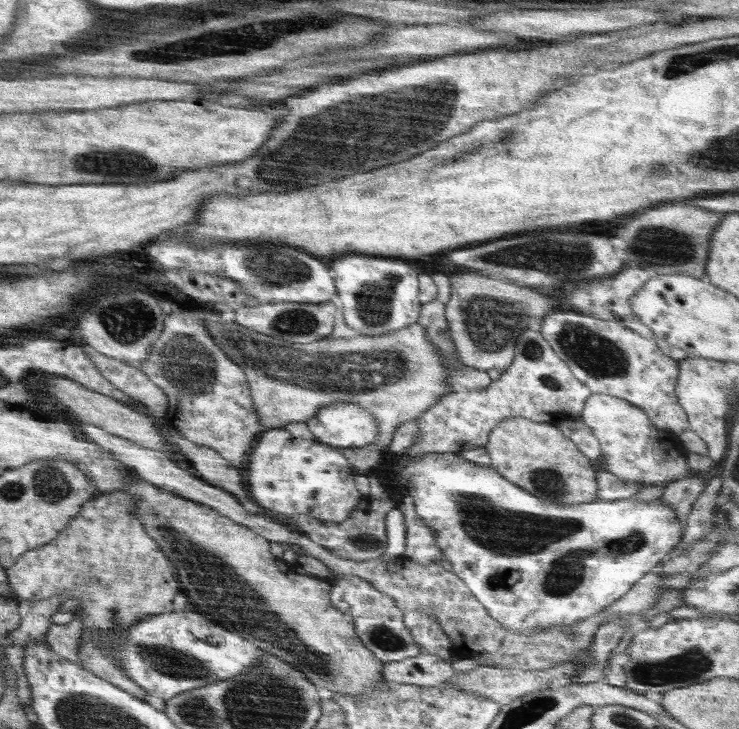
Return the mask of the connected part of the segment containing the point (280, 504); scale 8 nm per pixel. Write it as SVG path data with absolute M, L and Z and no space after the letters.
M274 428L266 429L256 438L242 474L248 479L250 497L260 507L264 506L268 513L276 512L294 518L296 515L310 515L320 521L339 523L352 515L352 509L356 509L364 497L354 484L356 473L340 448L325 445L318 440L295 438L285 428Z

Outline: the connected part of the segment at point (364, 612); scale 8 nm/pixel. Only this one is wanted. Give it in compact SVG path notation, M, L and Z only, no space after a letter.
M344 575L331 582L330 600L340 611L352 617L356 634L362 644L383 663L400 662L422 654L410 629L404 625L403 612L392 597L380 592L372 583L354 575Z

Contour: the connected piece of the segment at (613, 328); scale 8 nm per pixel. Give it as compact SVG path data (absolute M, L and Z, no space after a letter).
M565 308L544 315L538 331L568 365L574 377L590 388L592 394L608 394L630 402L646 411L654 426L680 435L689 429L689 422L675 394L679 361L666 356L655 338L642 338L619 323Z

